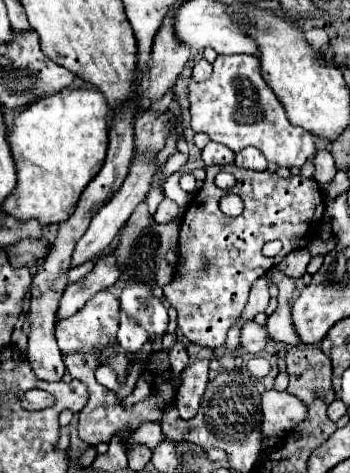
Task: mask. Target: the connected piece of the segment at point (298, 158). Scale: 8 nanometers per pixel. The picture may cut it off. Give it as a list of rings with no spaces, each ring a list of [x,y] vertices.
[[[219,55],[213,63],[213,73],[205,81],[189,81],[189,113],[191,113],[191,129],[195,133],[207,133],[211,141],[223,143],[235,153],[243,147],[259,147],[269,163],[277,163],[279,167],[301,167],[309,157],[315,155],[315,137],[295,127],[287,121],[283,105],[275,97],[275,93],[267,87],[263,77],[259,75],[259,59],[253,55]]]

